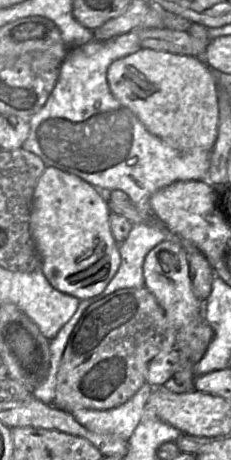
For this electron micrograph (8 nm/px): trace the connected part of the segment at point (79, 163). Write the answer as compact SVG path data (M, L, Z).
M147 23L147 27L140 24L129 32L111 40L97 41L93 39L82 46L71 48L62 62L60 74L48 100L41 110L29 119L29 135L21 147L21 149L36 154L47 167L54 167L73 174L95 188L123 191L144 218L144 222L133 224L128 237L118 244L121 263L118 271L105 289L92 298L80 300L72 317L49 342L50 367L48 374L45 380L31 391L31 395L34 398L45 404L52 404L53 402L57 371L69 336L83 312L93 303L117 290L144 287L143 264L145 257L156 245L173 237L163 223L155 217L150 206L151 196L161 188L177 181L203 180L209 169L211 151L182 151L173 148L160 138L152 135L137 116L129 108L122 105L110 91L107 81L107 71L110 64L141 49L139 32L145 28L158 28L158 24Z

